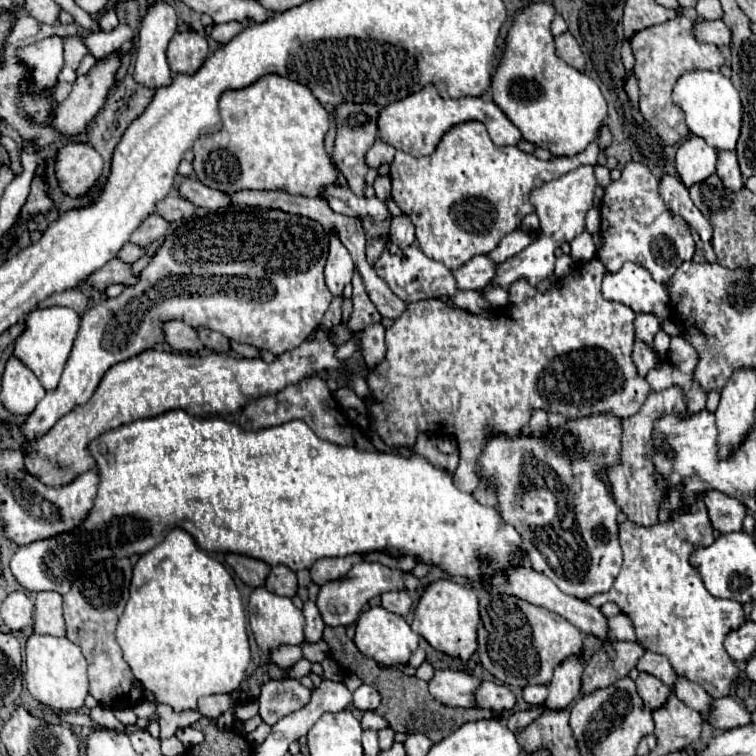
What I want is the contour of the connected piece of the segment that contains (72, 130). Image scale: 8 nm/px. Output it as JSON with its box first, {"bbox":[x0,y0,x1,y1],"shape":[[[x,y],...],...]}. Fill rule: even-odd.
{"bbox":[52,51,120,137],"shape":[[[118,51],[114,55],[110,55],[108,59],[102,59],[98,61],[92,71],[84,77],[78,77],[76,83],[72,85],[72,93],[68,99],[64,99],[54,115],[54,121],[52,121],[52,127],[60,133],[60,135],[66,135],[66,137],[74,137],[74,135],[80,135],[86,131],[86,125],[94,119],[94,115],[102,109],[102,105],[106,103],[106,93],[108,89],[112,87],[114,83],[114,77],[116,77],[116,71],[120,67],[120,57],[118,57]]]}

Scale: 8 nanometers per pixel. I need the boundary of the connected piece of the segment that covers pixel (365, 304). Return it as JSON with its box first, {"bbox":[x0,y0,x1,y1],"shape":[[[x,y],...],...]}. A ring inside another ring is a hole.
{"bbox":[346,271,382,331],"shape":[[[358,271],[352,277],[352,285],[354,285],[354,293],[352,293],[354,311],[352,311],[350,319],[346,321],[346,327],[350,331],[362,331],[362,329],[366,329],[372,323],[380,323],[382,315],[378,313],[378,309],[370,301],[370,297],[368,297],[368,293],[364,289],[364,281],[362,281]]]}

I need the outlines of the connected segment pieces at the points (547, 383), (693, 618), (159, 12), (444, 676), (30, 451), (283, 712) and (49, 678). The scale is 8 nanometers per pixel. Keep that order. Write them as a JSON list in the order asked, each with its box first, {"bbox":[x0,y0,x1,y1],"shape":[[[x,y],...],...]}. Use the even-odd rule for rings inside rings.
[{"bbox":[366,259,652,493],"shape":[[[590,259],[590,261],[582,263],[582,275],[570,273],[568,277],[558,281],[552,289],[548,289],[546,293],[540,293],[536,287],[530,287],[526,281],[516,281],[510,287],[510,307],[500,311],[496,321],[472,315],[472,313],[462,311],[462,309],[450,309],[444,303],[440,303],[438,299],[424,299],[424,301],[418,301],[418,303],[410,303],[408,309],[394,321],[394,325],[390,329],[386,329],[386,345],[388,345],[386,359],[374,371],[370,371],[368,379],[366,379],[368,387],[372,389],[374,397],[378,399],[378,403],[368,403],[370,415],[372,415],[372,421],[370,421],[372,431],[376,431],[384,439],[386,445],[408,445],[408,447],[414,445],[418,433],[430,432],[434,436],[436,436],[436,431],[440,434],[444,434],[444,432],[452,433],[457,441],[460,455],[459,465],[454,471],[454,483],[460,491],[472,493],[480,483],[476,461],[480,457],[480,451],[482,451],[488,435],[490,433],[506,433],[506,435],[512,435],[512,437],[518,435],[528,425],[528,419],[530,419],[528,411],[532,411],[532,409],[540,407],[548,413],[552,411],[554,415],[562,415],[566,419],[578,419],[578,417],[586,417],[586,415],[592,415],[592,413],[604,413],[604,411],[612,411],[616,417],[622,417],[622,419],[634,415],[642,407],[642,403],[648,397],[648,393],[652,391],[652,387],[646,383],[644,377],[638,375],[638,371],[636,371],[636,367],[630,359],[632,345],[634,345],[632,323],[634,323],[636,313],[630,307],[626,307],[622,303],[610,303],[600,295],[600,283],[602,283],[604,273],[606,273],[604,265],[596,259]]]},{"bbox":[586,497,746,697],"shape":[[[696,497],[696,501],[688,509],[674,511],[668,521],[660,521],[650,527],[626,519],[624,523],[620,523],[620,545],[624,551],[622,571],[614,579],[610,591],[588,597],[586,601],[595,607],[601,607],[605,602],[616,603],[622,609],[622,613],[626,613],[634,621],[638,643],[642,643],[644,649],[666,655],[676,675],[702,685],[712,697],[726,697],[734,679],[738,677],[738,669],[724,651],[724,635],[740,627],[746,621],[746,617],[738,601],[718,599],[712,593],[708,593],[698,571],[690,565],[690,555],[694,547],[708,545],[712,541],[714,529],[712,523],[708,523],[708,511],[704,511],[704,501],[700,497]]]},{"bbox":[136,1,176,87],"shape":[[[156,1],[152,5],[148,5],[140,27],[138,27],[138,55],[136,55],[136,81],[144,83],[148,87],[164,87],[172,81],[172,73],[170,67],[166,63],[166,47],[168,41],[174,37],[176,33],[176,9],[166,3],[166,1]]]},{"bbox":[428,669,480,707],"shape":[[[436,669],[428,681],[430,695],[450,707],[474,707],[474,693],[480,681],[464,671]]]},{"bbox":[24,325,346,487],"shape":[[[320,325],[316,327],[312,341],[304,341],[300,347],[276,355],[274,363],[246,357],[236,359],[226,353],[190,355],[146,349],[136,357],[110,367],[88,403],[72,409],[44,437],[28,443],[24,459],[26,471],[52,487],[58,487],[94,467],[94,459],[88,455],[86,447],[100,433],[174,409],[184,409],[188,415],[196,417],[236,413],[246,405],[246,401],[250,403],[262,395],[274,395],[286,385],[298,383],[308,375],[320,371],[344,371],[346,363],[336,359],[334,351],[336,345],[330,341],[328,331]]]},{"bbox":[260,679,310,725],"shape":[[[278,679],[262,685],[260,693],[260,717],[272,725],[282,717],[302,709],[310,699],[310,691],[294,679]]]},{"bbox":[24,633,88,711],"shape":[[[32,633],[26,643],[26,673],[24,681],[28,691],[34,695],[34,699],[54,711],[72,711],[80,709],[84,705],[84,697],[88,695],[88,677],[86,677],[86,659],[76,643],[72,643],[66,637],[52,637],[52,635],[38,635]]]}]

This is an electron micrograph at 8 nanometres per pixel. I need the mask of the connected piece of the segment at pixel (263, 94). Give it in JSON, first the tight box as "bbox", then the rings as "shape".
{"bbox":[194,75,336,197],"shape":[[[264,75],[248,87],[224,91],[218,99],[222,129],[204,135],[194,143],[194,171],[196,177],[218,191],[236,193],[244,189],[278,189],[290,195],[318,197],[322,185],[336,185],[336,171],[330,157],[324,153],[324,135],[330,127],[328,111],[302,83],[294,83],[280,75]]]}

